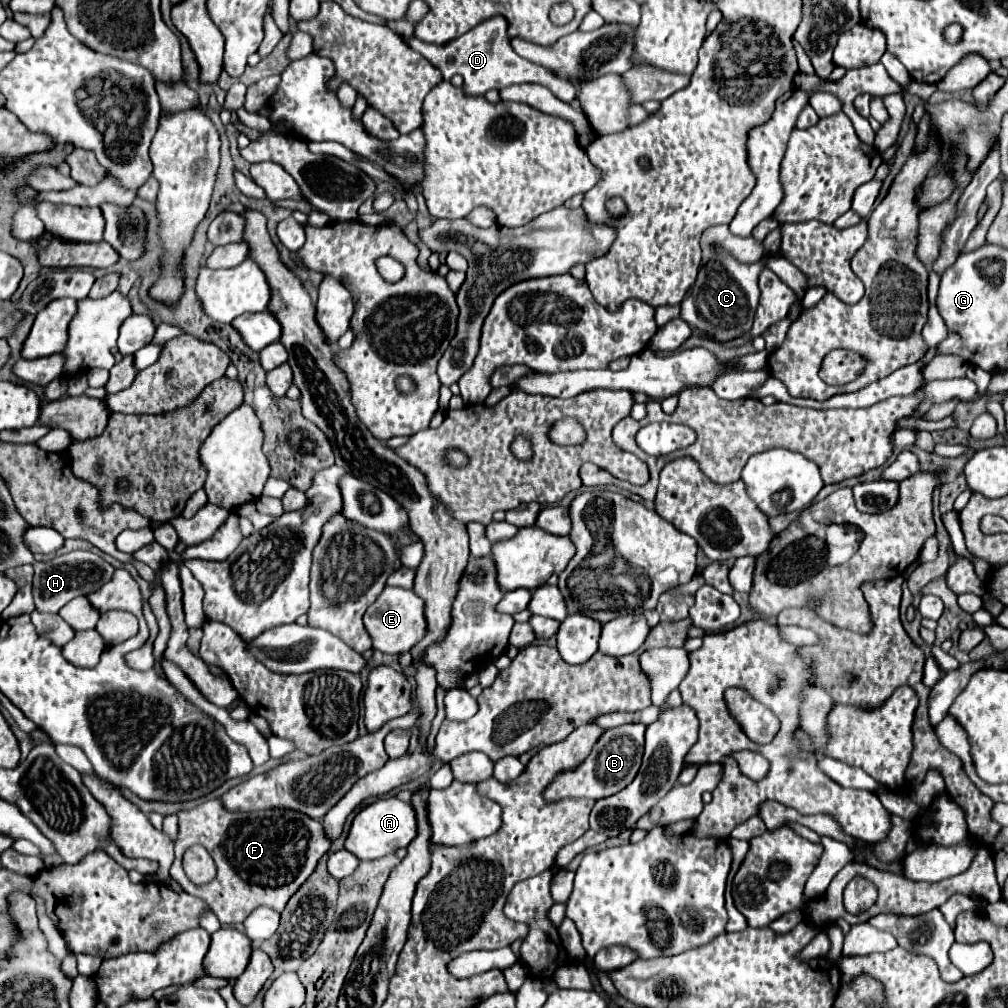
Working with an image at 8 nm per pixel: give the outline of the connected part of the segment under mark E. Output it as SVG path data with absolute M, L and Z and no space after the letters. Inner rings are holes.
M386 587L376 603L372 603L364 613L366 631L372 637L372 647L382 653L404 653L410 651L422 637L426 629L424 619L424 603L414 591L406 591L400 587Z

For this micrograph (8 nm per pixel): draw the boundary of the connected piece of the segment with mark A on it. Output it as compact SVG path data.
M384 797L364 807L352 821L350 833L344 841L344 849L356 855L360 861L380 859L388 853L394 853L400 847L406 847L416 837L416 813L410 803L404 803L396 797Z

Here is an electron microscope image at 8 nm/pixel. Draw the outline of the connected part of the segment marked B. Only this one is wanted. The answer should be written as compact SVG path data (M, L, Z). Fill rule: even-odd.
M634 723L634 725L620 725L614 729L608 729L600 735L596 745L592 747L590 755L576 767L558 773L548 787L544 789L544 799L546 801L560 801L566 797L588 797L588 799L602 799L618 793L626 785L632 783L636 777L640 763L642 763L642 753L644 753L644 731L646 725Z

